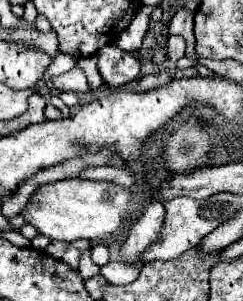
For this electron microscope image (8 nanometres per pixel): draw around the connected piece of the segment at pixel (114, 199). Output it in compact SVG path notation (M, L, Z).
M76 177L76 179L54 181L38 187L22 215L42 235L56 241L72 243L76 239L104 241L112 237L118 231L118 227L124 223L130 209L132 209L130 189L110 181L90 181Z

